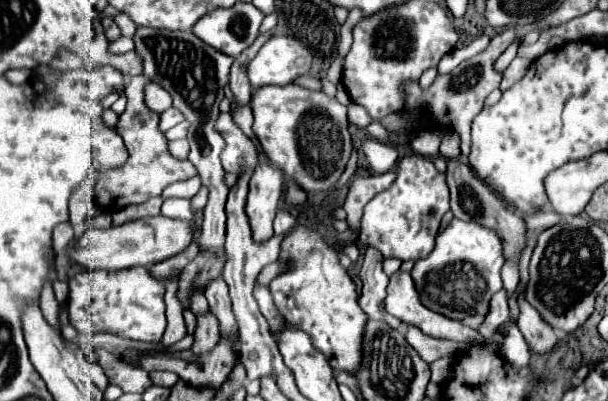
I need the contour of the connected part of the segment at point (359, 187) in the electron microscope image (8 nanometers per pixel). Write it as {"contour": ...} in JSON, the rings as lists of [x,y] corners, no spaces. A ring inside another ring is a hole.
{"contour":[[[354,175],[352,183],[348,187],[348,195],[344,201],[344,211],[346,211],[346,221],[350,225],[350,231],[360,229],[360,219],[364,213],[364,205],[380,191],[388,189],[394,179],[370,179],[366,175]]]}

